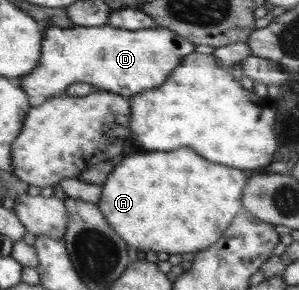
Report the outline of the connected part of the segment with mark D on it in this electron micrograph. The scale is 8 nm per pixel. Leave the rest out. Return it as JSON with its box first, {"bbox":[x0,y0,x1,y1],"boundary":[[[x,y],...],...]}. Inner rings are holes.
{"bbox":[18,24,196,102],"boundary":[[[110,24],[50,28],[41,41],[40,65],[18,78],[33,102],[64,95],[69,85],[85,83],[130,98],[165,83],[170,72],[196,45],[184,35],[165,27],[129,30]]]}

